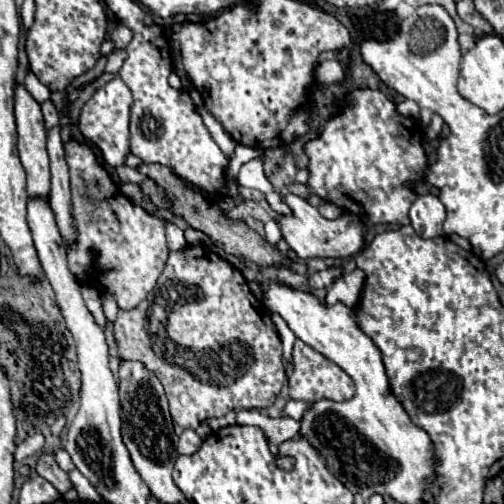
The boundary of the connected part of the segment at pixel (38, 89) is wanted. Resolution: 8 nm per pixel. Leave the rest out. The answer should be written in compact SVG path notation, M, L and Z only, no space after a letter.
M28 70L25 79L25 86L39 104L42 104L42 102L50 98L50 90L44 86L30 70Z

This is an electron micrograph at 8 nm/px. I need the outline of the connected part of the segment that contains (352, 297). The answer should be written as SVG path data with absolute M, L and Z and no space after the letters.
M360 268L338 278L328 291L324 303L328 306L342 302L346 306L358 306L364 288L364 272Z

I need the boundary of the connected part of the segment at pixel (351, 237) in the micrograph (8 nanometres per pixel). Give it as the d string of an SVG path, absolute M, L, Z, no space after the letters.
M288 194L284 202L292 208L292 216L280 216L280 230L288 246L298 254L298 258L308 260L308 258L346 258L362 250L364 246L364 234L362 228L354 224L350 214L342 214L336 220L326 220L320 216L320 212L310 206L304 198L296 194Z

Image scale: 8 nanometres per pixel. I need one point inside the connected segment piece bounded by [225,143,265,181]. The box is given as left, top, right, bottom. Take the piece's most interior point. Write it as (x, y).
(243, 154)

